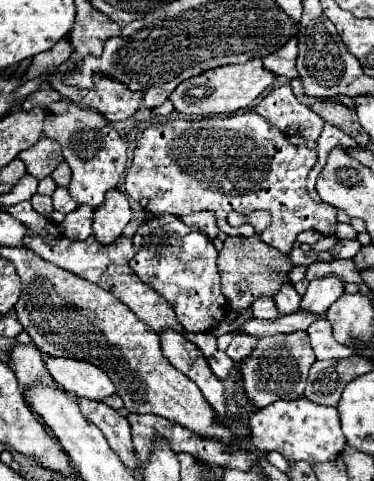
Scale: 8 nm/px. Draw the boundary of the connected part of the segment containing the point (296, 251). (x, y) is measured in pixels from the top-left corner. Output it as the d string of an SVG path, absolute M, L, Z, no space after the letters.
M293 248L291 252L289 252L289 256L291 256L291 262L295 262L295 266L301 266L301 264L313 264L315 260L317 260L317 252L309 252L309 254L305 254L305 252L301 252L301 248Z

